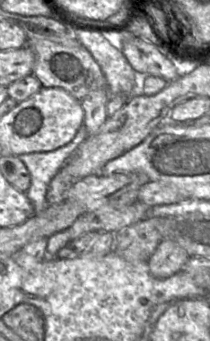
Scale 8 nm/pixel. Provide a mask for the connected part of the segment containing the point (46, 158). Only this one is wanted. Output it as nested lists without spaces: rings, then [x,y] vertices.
[[[82,125],[68,144],[56,150],[18,155],[30,173],[31,183],[25,193],[34,207],[35,214],[39,214],[48,206],[46,193],[50,181],[87,137],[86,128]]]

